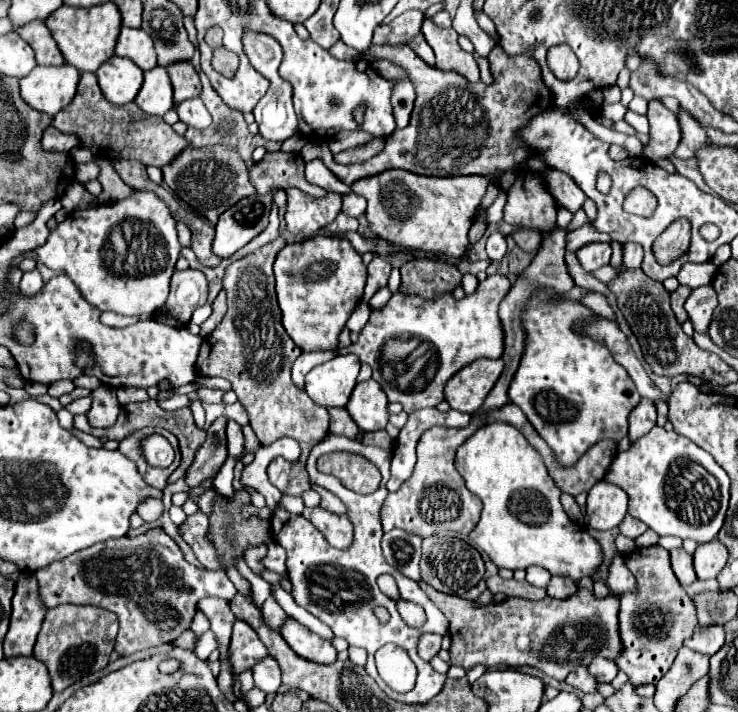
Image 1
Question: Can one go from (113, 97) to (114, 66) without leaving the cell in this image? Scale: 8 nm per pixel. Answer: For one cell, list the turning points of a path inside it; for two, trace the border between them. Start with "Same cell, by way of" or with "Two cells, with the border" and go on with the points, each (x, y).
Same cell, by way of (115, 82)

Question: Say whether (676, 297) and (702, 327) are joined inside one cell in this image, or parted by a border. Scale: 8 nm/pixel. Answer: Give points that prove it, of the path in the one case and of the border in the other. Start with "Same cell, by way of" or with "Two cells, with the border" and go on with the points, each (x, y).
Two cells, with the border (688, 320), (688, 314), (685, 310), (685, 304), (688, 300), (688, 297), (690, 296), (690, 293), (692, 292), (692, 289)

